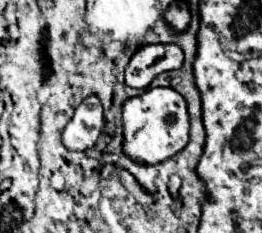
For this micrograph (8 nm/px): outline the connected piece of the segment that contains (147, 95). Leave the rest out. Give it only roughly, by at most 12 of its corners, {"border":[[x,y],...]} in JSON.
{"border":[[147,89],[123,105],[123,151],[143,163],[189,141],[185,99]]}

